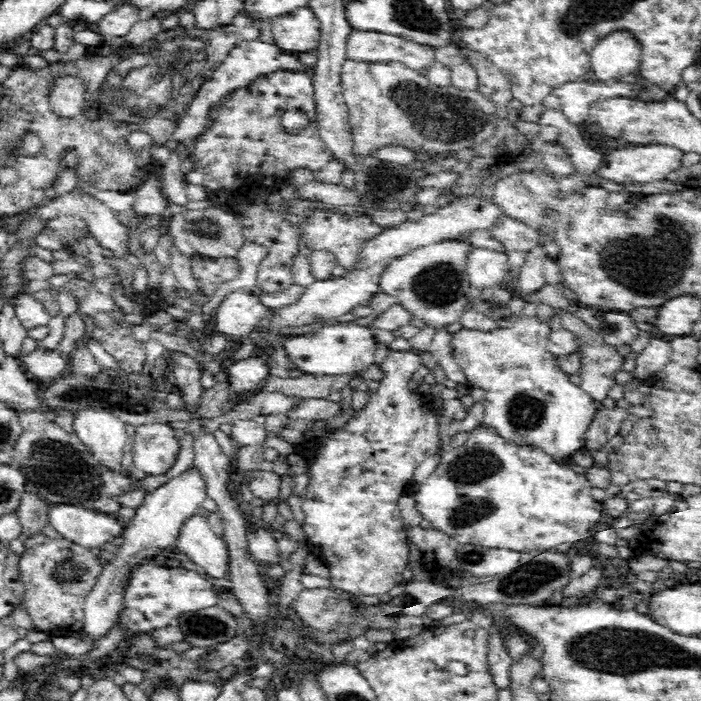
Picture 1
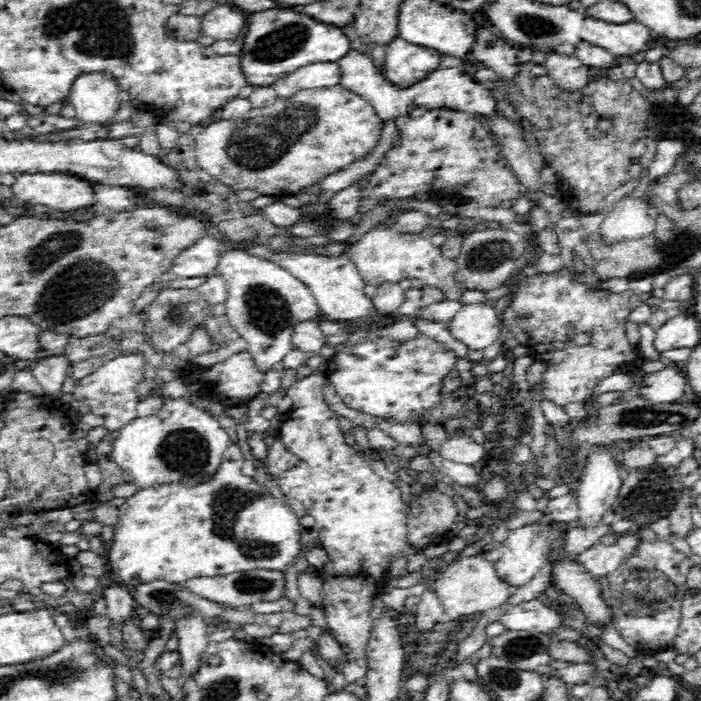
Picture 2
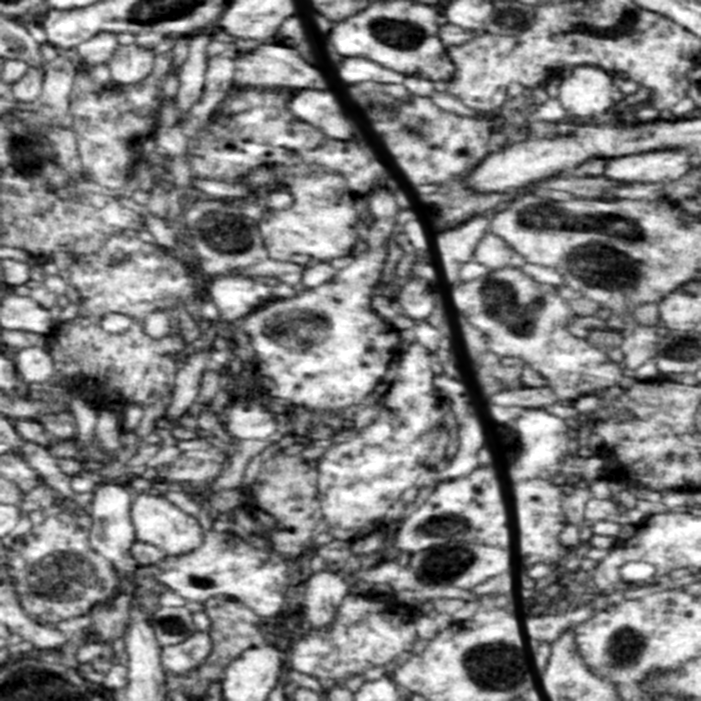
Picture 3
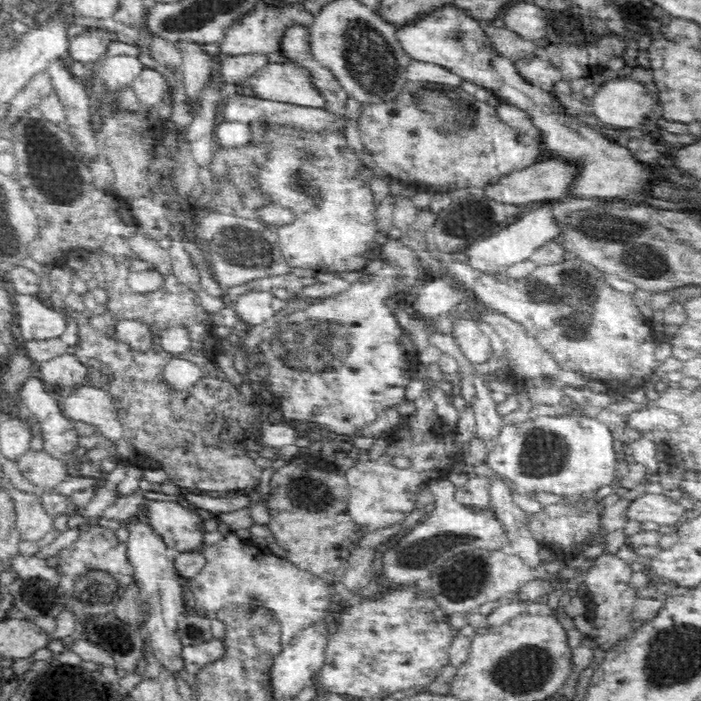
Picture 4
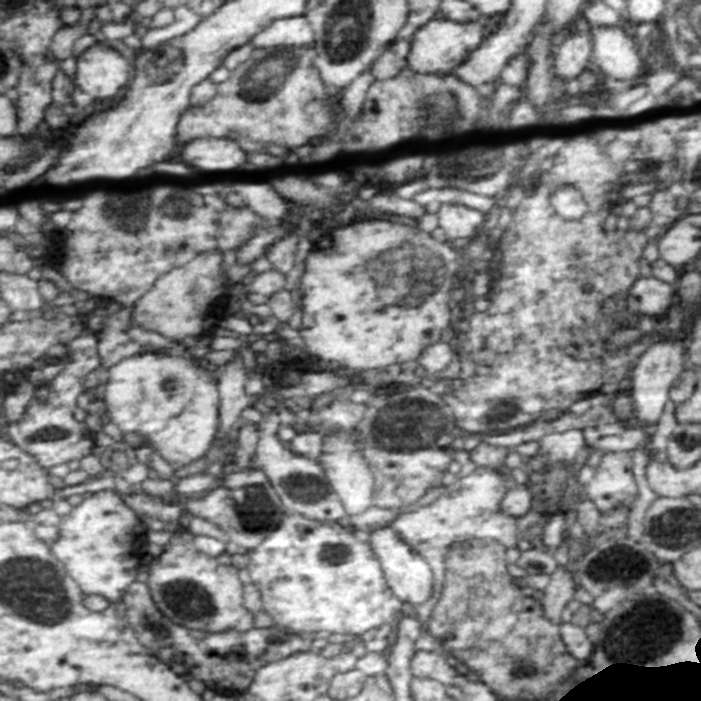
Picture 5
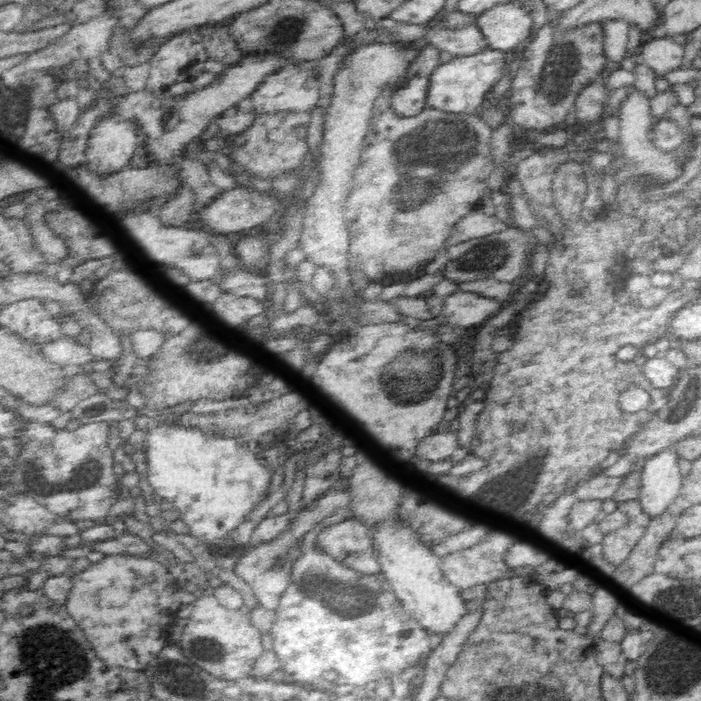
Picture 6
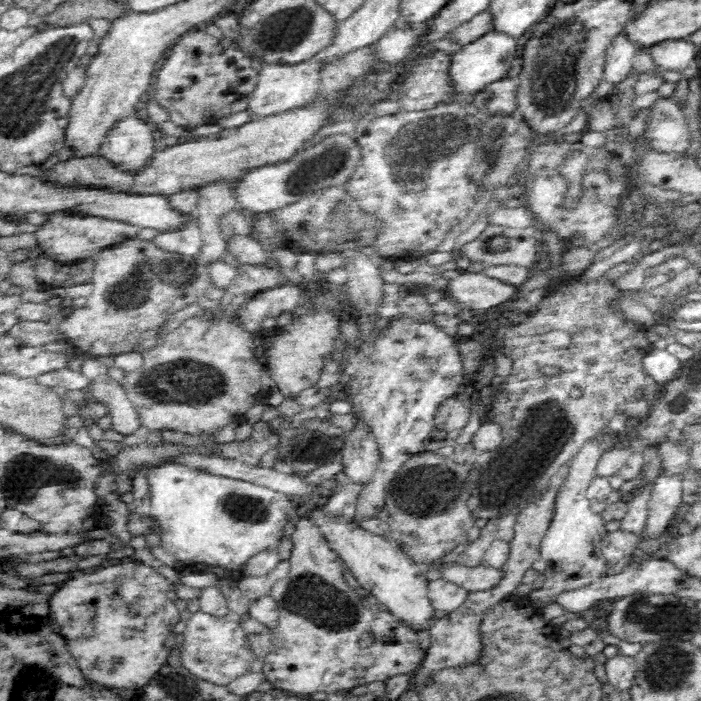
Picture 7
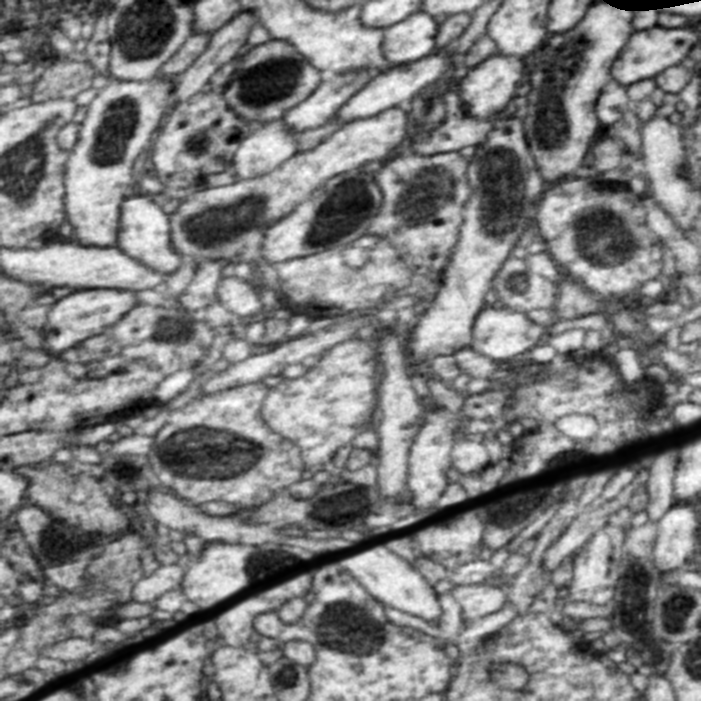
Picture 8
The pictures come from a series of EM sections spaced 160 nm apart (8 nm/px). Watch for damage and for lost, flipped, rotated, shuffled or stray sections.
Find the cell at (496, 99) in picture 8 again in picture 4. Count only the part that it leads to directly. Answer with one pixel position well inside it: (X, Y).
(286, 82)

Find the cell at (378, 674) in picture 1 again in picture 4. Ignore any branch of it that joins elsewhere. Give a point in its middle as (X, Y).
(526, 659)

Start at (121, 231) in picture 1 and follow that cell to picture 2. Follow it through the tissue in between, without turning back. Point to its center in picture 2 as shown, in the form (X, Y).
(629, 220)

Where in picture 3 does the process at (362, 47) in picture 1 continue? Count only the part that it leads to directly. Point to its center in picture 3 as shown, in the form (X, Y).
(353, 71)

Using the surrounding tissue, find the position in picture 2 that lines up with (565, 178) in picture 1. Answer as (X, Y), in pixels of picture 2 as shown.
(141, 205)

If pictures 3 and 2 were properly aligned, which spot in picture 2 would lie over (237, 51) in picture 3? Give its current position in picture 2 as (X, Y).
(476, 77)

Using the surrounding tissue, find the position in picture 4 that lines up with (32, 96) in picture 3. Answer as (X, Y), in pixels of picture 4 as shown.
(61, 105)

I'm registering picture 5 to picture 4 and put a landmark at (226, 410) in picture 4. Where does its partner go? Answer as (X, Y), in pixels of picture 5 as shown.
(489, 336)

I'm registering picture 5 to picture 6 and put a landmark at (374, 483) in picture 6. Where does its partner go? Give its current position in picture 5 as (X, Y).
(337, 446)

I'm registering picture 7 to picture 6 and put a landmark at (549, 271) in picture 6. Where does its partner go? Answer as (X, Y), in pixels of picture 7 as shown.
(557, 259)

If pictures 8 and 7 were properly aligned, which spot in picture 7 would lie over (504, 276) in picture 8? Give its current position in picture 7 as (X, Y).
(491, 235)

